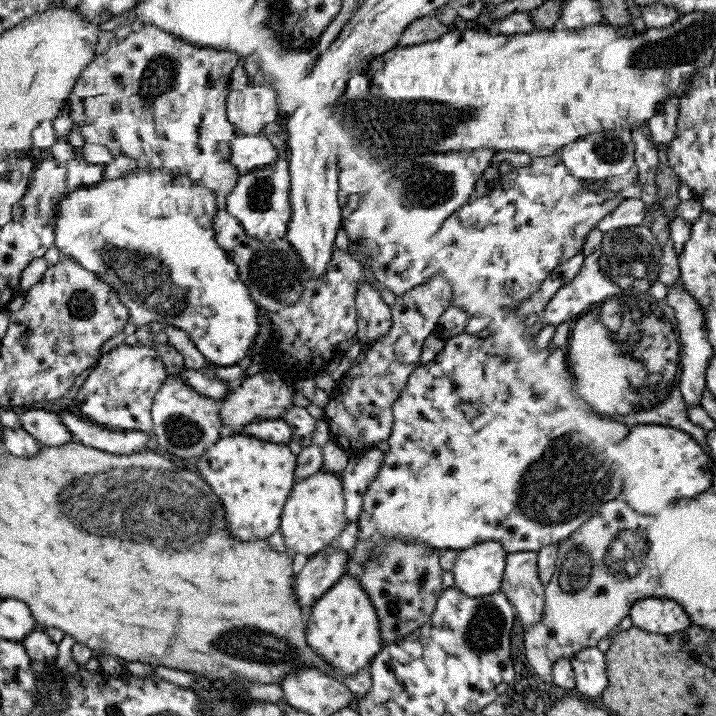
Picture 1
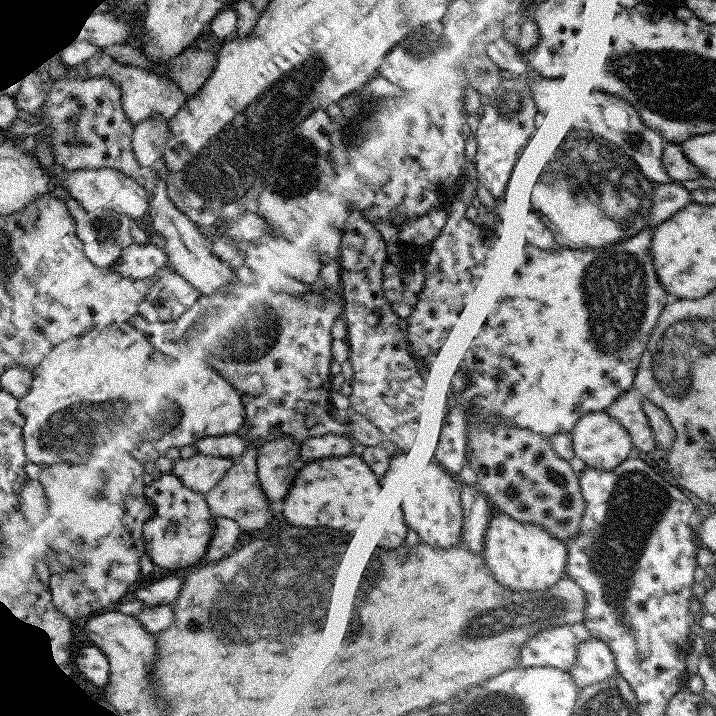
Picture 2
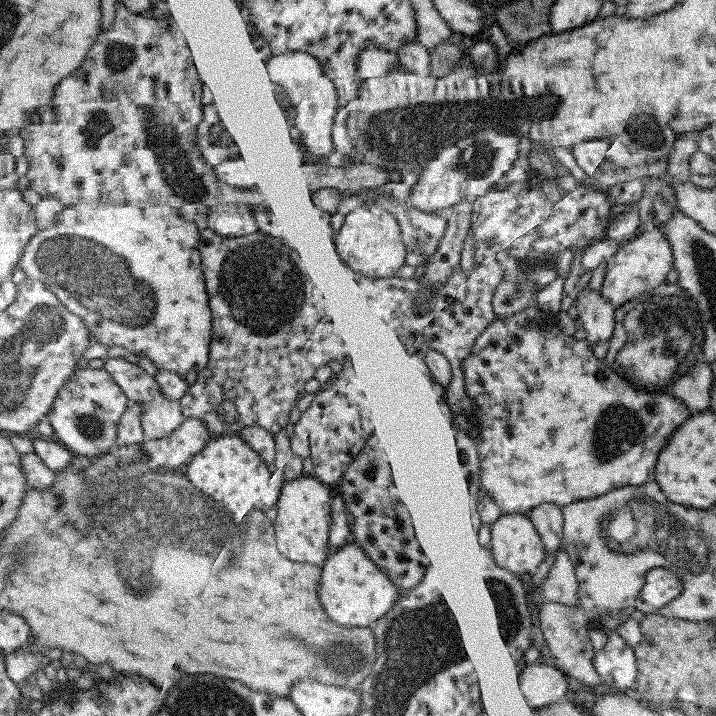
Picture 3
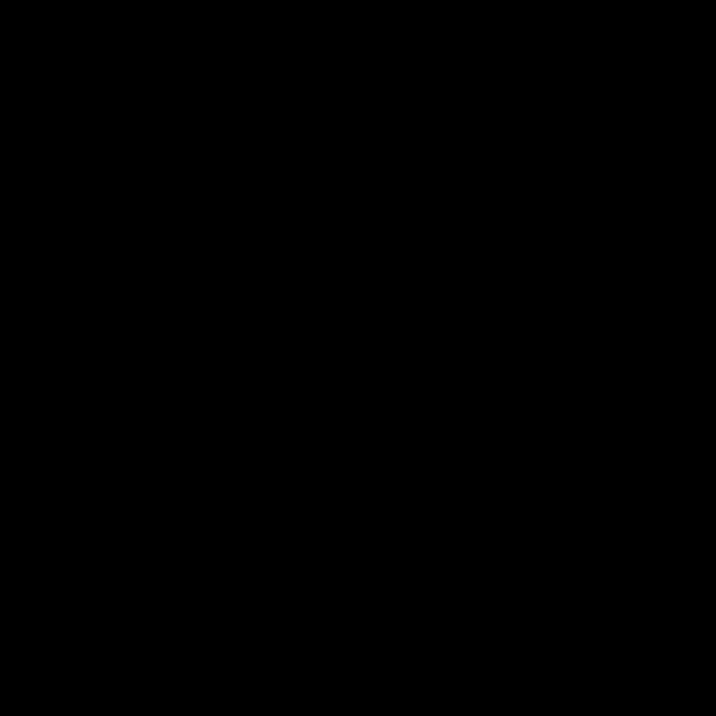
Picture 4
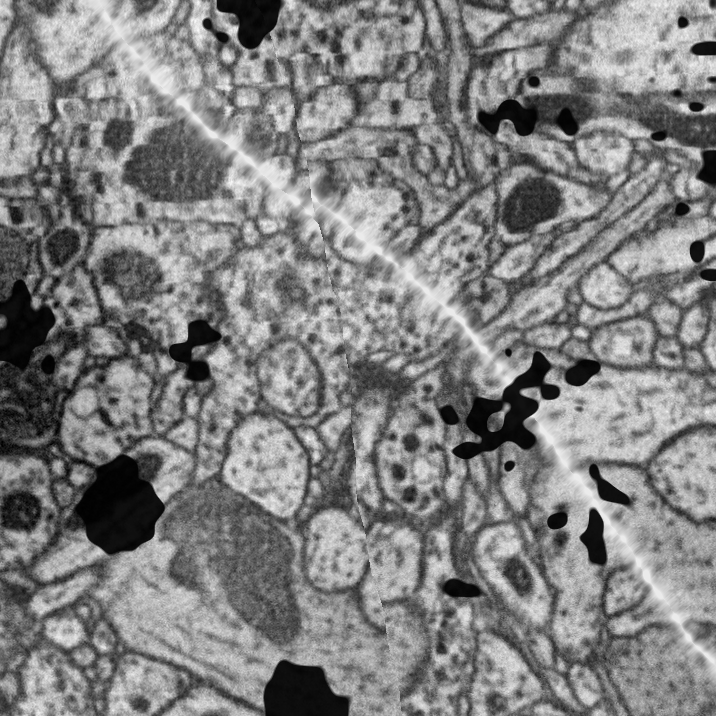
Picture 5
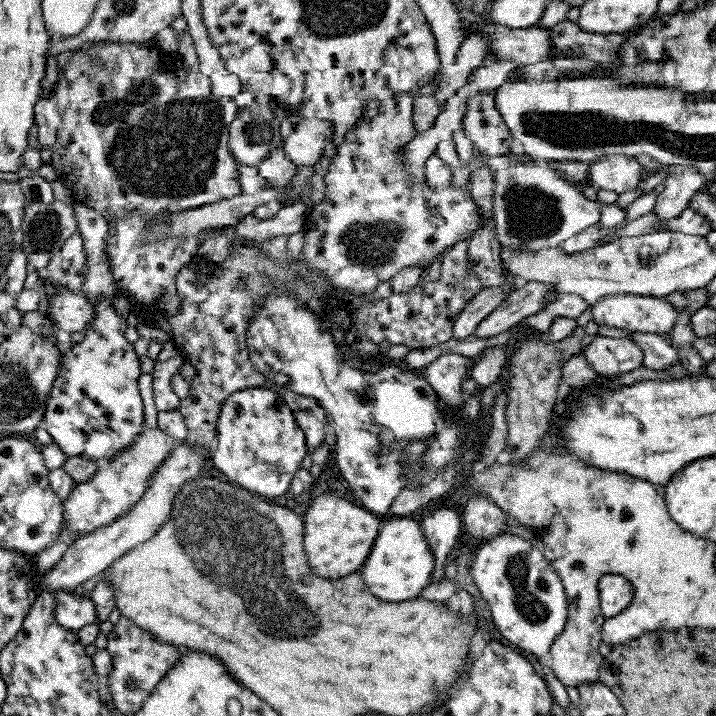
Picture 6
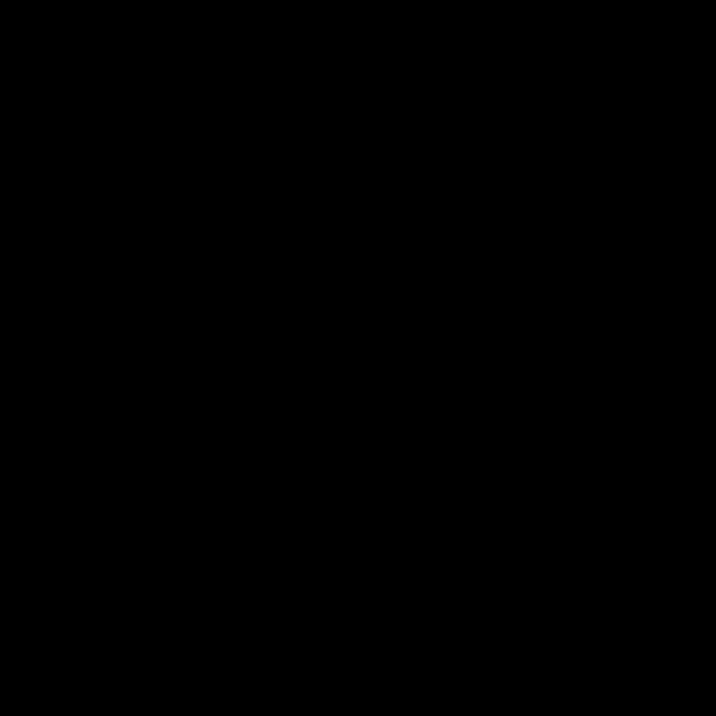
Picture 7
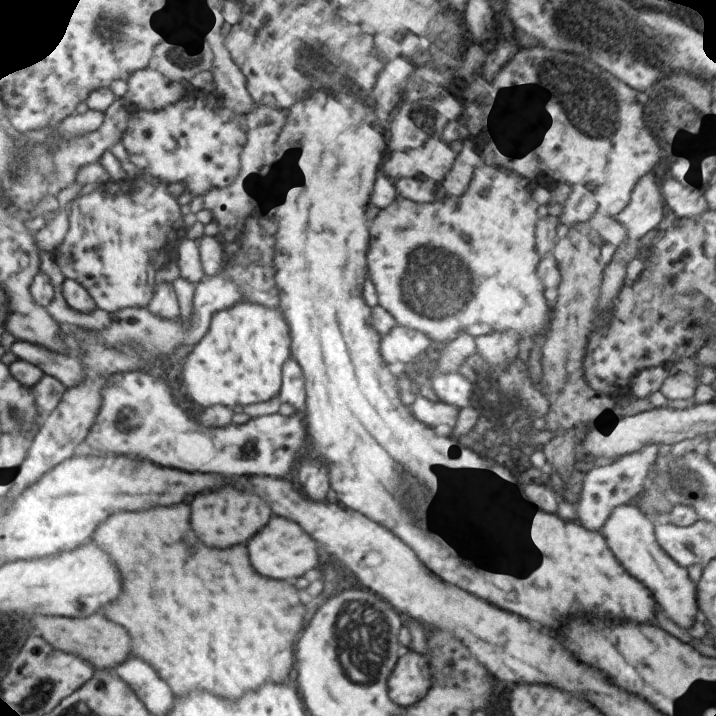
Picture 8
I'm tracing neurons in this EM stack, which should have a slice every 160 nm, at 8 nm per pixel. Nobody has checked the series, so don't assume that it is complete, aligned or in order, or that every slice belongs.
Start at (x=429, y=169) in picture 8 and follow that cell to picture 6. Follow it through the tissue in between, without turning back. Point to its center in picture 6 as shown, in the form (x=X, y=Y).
(x=306, y=146)

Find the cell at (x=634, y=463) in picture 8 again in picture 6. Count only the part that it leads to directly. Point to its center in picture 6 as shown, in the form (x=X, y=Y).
(x=658, y=354)

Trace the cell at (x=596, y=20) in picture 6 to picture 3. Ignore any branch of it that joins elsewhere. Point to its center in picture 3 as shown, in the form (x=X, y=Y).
(x=649, y=0)

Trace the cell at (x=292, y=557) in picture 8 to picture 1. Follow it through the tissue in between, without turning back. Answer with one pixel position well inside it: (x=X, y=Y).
(x=346, y=630)

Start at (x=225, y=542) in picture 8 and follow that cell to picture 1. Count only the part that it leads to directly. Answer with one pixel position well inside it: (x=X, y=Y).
(x=312, y=523)

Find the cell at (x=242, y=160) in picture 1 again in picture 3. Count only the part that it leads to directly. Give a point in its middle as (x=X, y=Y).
(x=241, y=174)

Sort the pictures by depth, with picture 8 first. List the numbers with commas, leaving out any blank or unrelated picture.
8, 6, 5, 3, 2, 1

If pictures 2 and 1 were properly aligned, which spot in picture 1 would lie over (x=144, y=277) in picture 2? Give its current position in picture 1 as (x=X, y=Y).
(x=257, y=172)

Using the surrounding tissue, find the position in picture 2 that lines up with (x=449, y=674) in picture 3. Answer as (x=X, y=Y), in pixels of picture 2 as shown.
(x=654, y=550)

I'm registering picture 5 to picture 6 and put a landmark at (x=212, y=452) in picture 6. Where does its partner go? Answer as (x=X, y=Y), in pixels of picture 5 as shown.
(x=219, y=470)

